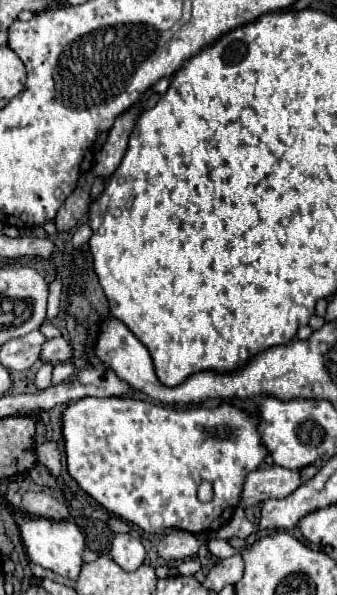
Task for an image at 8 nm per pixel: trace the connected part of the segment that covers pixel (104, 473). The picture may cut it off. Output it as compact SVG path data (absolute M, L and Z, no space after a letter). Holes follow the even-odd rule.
M82 398L64 410L62 420L70 476L106 510L150 534L162 534L166 528L182 528L192 534L214 532L228 524L240 500L244 476L256 470L268 454L260 442L258 416L228 402L216 408L178 412L170 406L136 398ZM202 480L212 482L214 488L214 498L208 504L196 500L196 490Z

